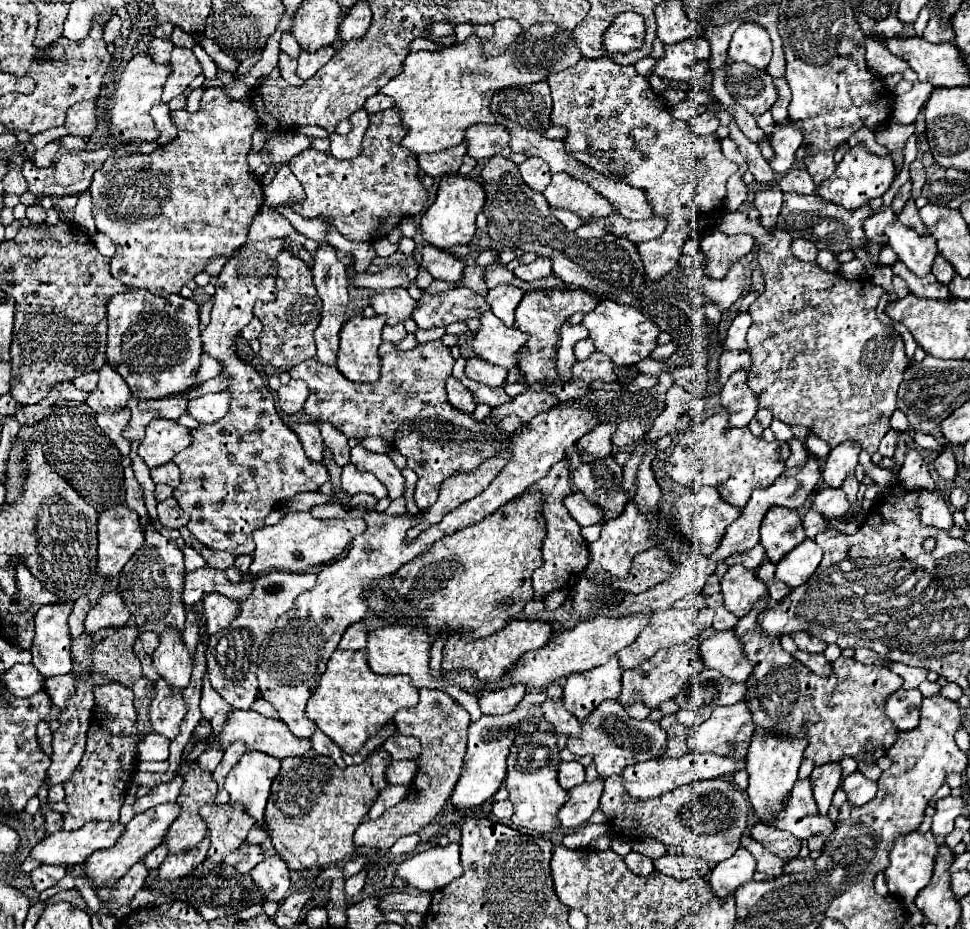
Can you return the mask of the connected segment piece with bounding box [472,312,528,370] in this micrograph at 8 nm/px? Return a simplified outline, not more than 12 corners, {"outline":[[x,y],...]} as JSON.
{"outline":[[492,312],[480,318],[474,352],[490,364],[516,368],[528,334]]}

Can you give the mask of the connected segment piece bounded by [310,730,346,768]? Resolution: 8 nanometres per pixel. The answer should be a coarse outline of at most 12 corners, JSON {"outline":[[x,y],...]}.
{"outline":[[316,730],[312,740],[318,754],[336,760],[338,768],[346,768],[342,752],[328,736]]}

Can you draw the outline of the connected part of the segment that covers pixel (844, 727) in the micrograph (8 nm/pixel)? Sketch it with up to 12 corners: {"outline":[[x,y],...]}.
{"outline":[[758,626],[734,628],[754,662],[756,726],[806,730],[816,764],[864,764],[900,732],[884,700],[904,680],[844,656],[816,676]]}

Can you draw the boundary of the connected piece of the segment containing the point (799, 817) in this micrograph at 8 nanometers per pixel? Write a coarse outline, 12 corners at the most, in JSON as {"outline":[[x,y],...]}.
{"outline":[[812,780],[794,784],[774,828],[828,840],[834,822],[816,812]]}

